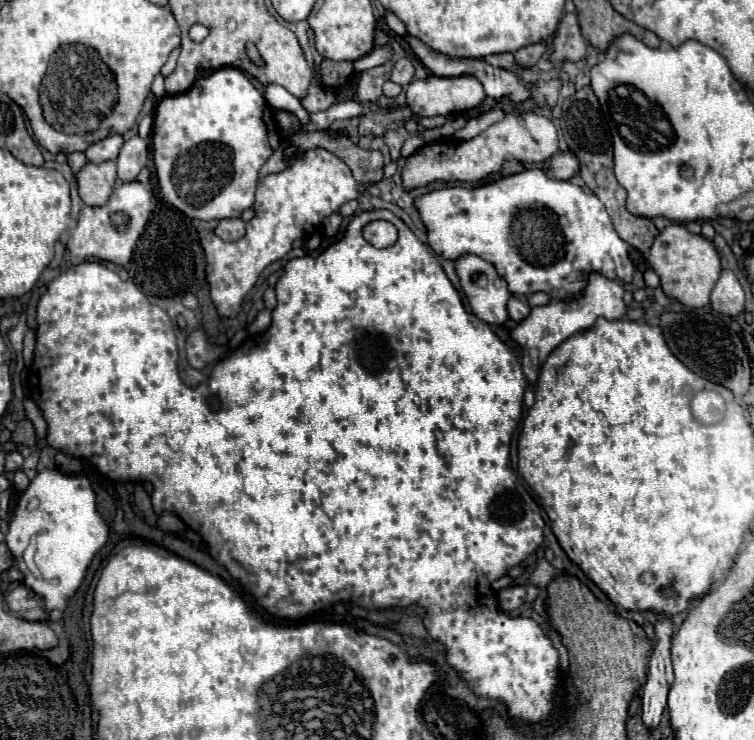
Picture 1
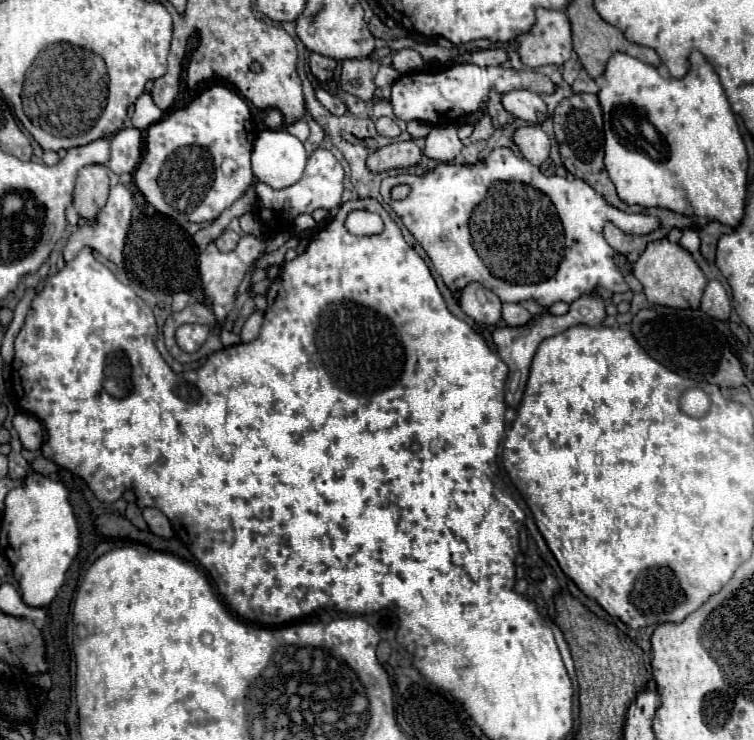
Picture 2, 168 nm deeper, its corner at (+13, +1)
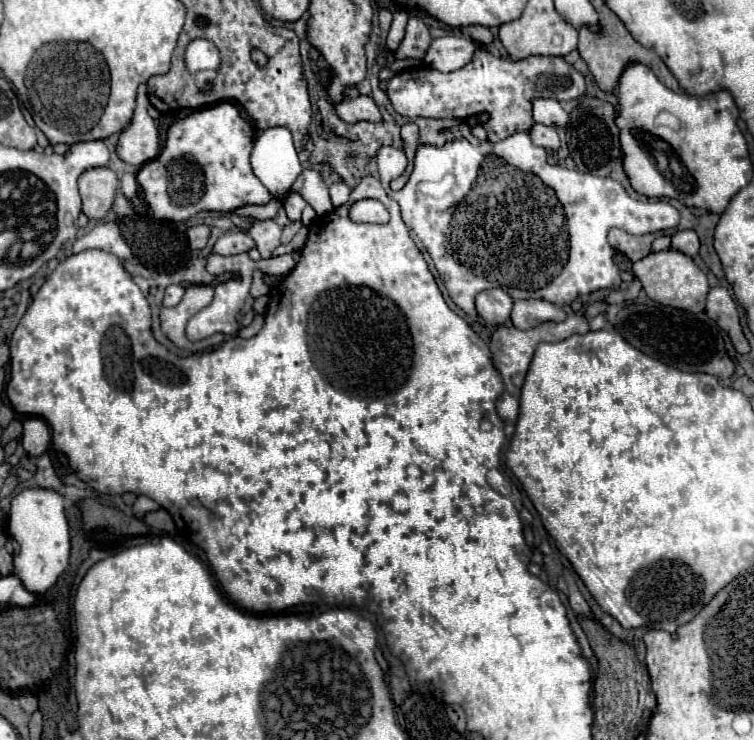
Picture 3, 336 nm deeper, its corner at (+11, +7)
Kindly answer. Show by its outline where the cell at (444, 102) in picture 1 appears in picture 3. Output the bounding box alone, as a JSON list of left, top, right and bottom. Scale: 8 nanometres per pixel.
[385,48,585,142]

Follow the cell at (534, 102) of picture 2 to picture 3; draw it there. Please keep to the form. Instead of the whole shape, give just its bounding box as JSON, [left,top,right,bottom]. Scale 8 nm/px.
[533,98,569,128]

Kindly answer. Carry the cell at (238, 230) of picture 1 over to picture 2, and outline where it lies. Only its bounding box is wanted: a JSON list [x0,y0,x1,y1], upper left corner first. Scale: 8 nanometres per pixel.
[215,230,239,252]

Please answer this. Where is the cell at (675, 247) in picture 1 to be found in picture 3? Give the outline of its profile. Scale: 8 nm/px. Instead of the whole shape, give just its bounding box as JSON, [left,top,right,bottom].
[633,248,709,314]

